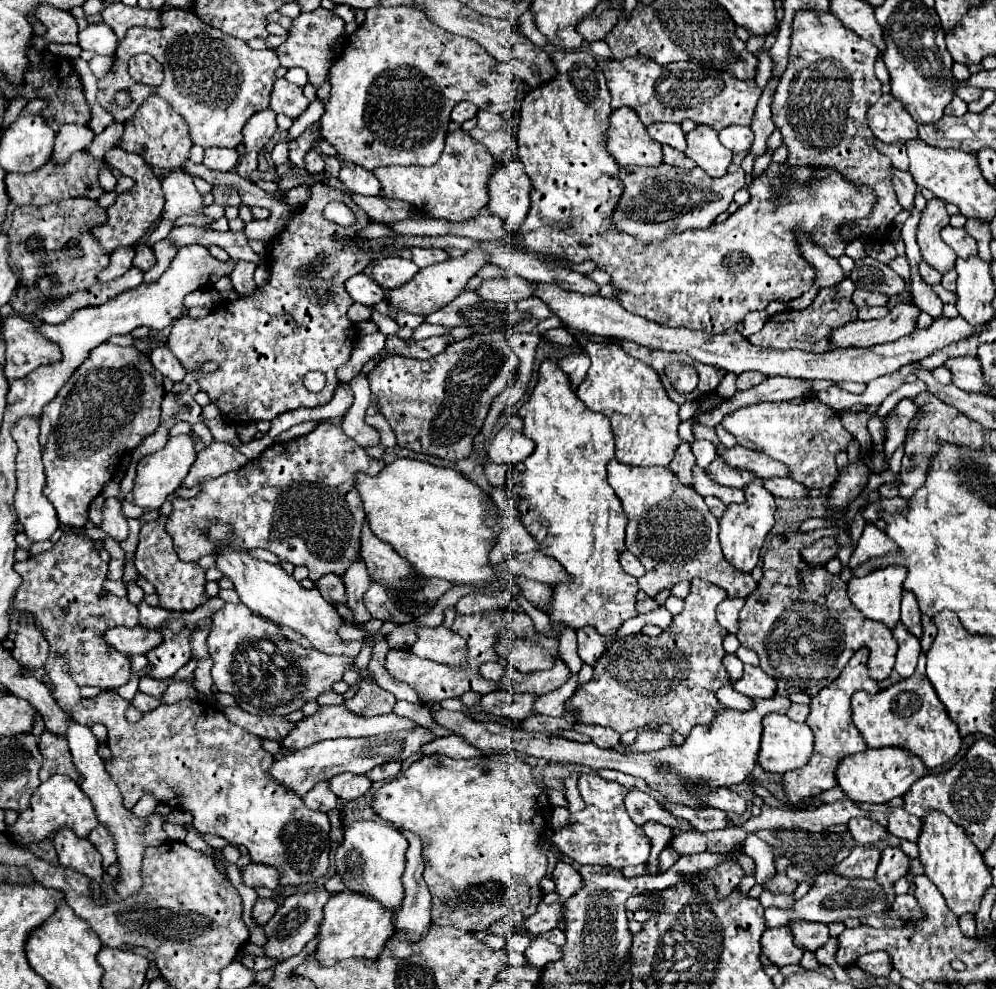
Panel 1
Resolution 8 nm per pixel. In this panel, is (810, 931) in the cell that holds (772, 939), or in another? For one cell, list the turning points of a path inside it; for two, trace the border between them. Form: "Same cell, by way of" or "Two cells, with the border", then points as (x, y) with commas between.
Two cells, with the border (789, 925), (789, 928), (791, 928), (792, 932), (792, 937), (794, 937), (796, 945), (799, 945), (800, 949), (804, 949), (804, 951)

